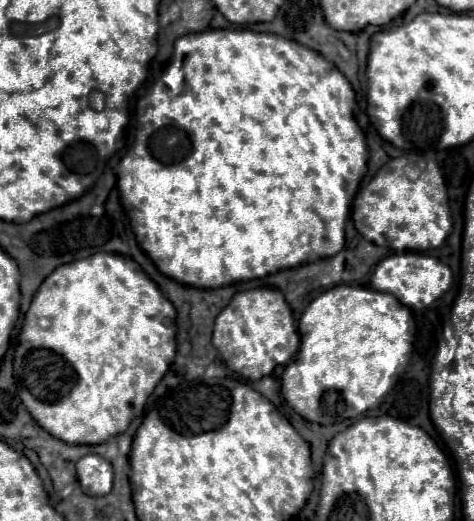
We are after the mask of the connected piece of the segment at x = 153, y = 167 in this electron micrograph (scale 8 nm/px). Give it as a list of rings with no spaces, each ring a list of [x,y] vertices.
[[[232,28],[204,30],[176,40],[172,60],[149,93],[137,103],[139,130],[134,144],[136,148],[132,148],[116,168],[122,206],[130,220],[131,229],[136,234],[136,240],[140,242],[140,248],[152,258],[162,274],[174,278],[180,284],[196,288],[220,288],[234,282],[248,282],[254,278],[264,278],[266,274],[278,270],[294,268],[337,254],[345,244],[345,223],[350,215],[353,199],[360,189],[362,176],[366,174],[368,160],[364,132],[354,120],[352,106],[354,90],[344,74],[318,52],[304,48],[294,40],[276,34]]]

